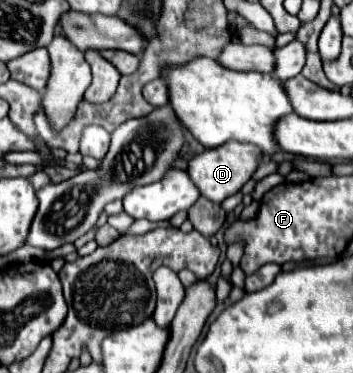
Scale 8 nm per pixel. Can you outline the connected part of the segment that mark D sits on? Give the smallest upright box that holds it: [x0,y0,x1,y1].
[187,143,261,203]

